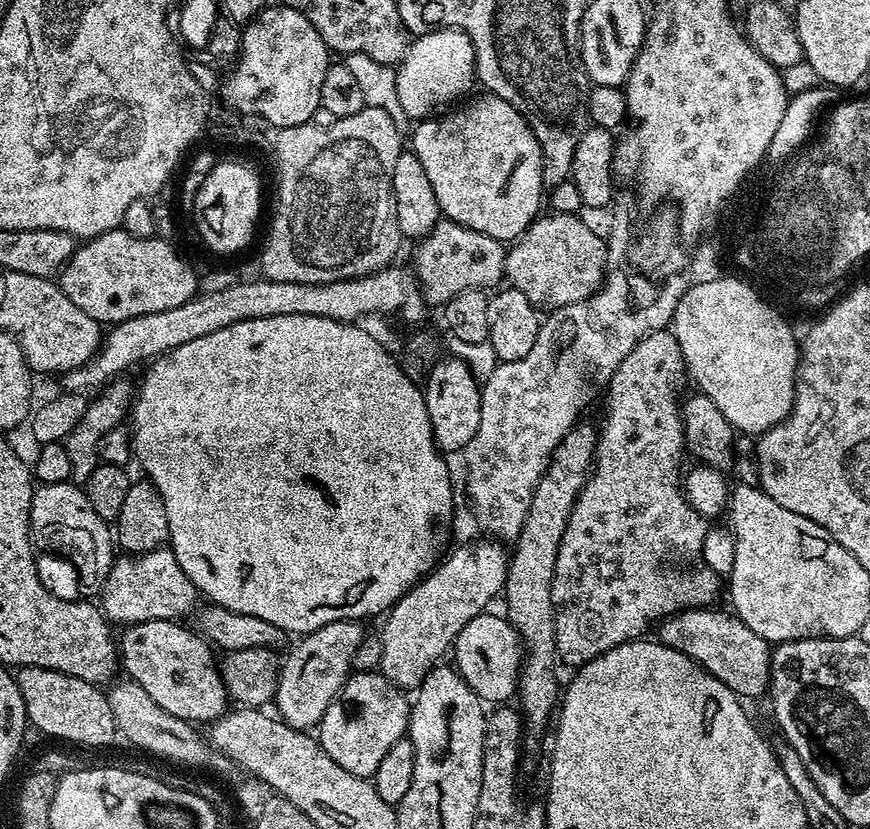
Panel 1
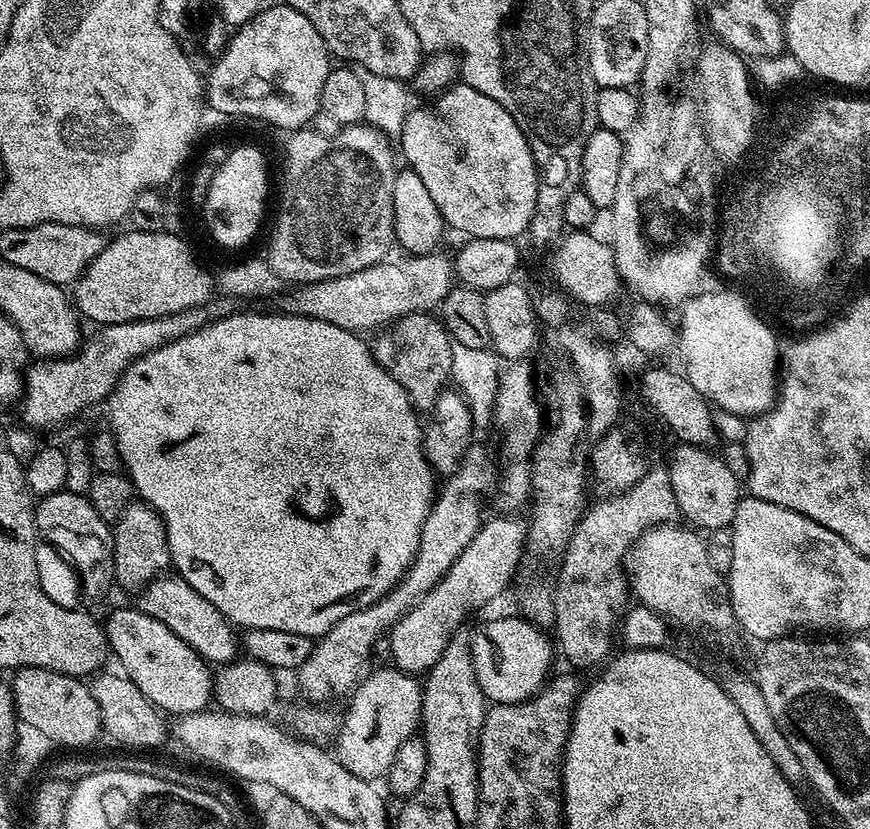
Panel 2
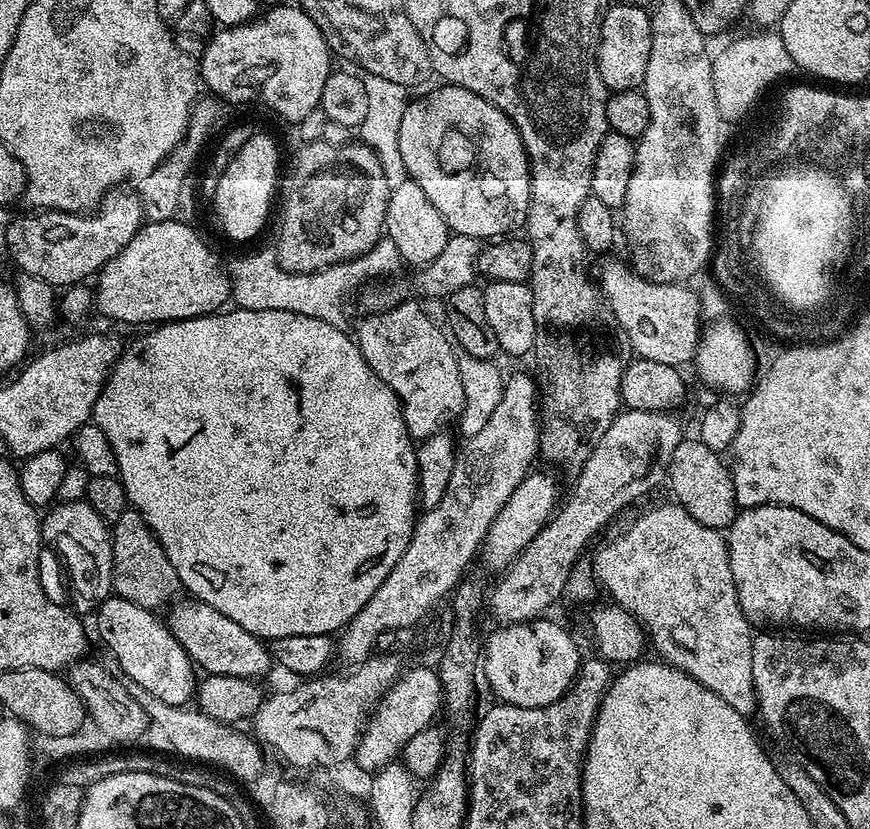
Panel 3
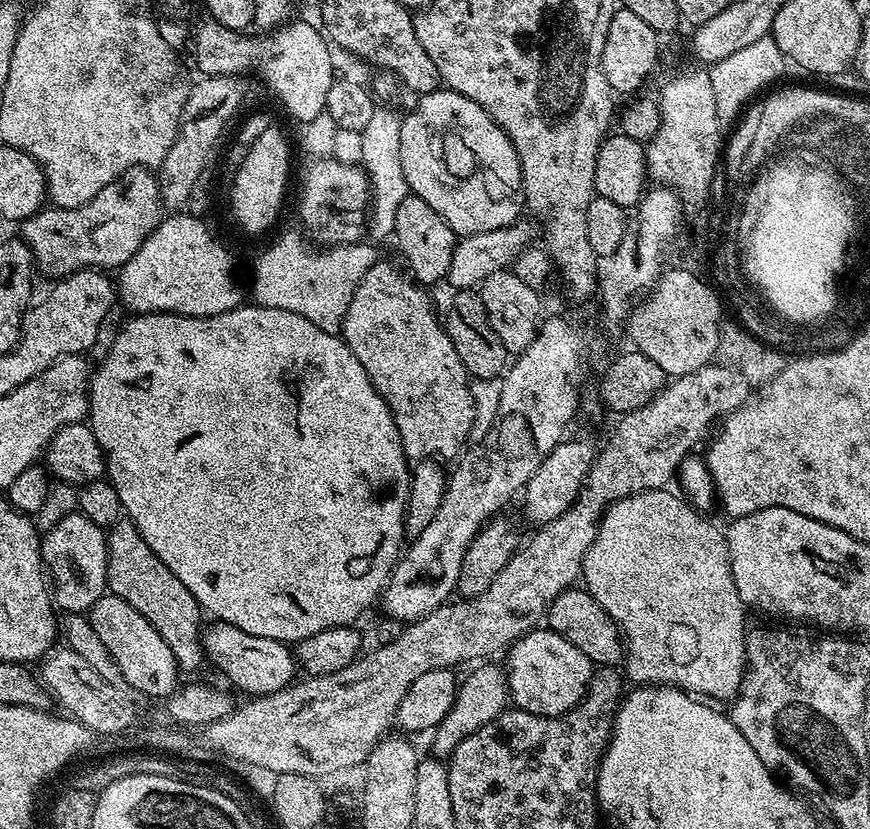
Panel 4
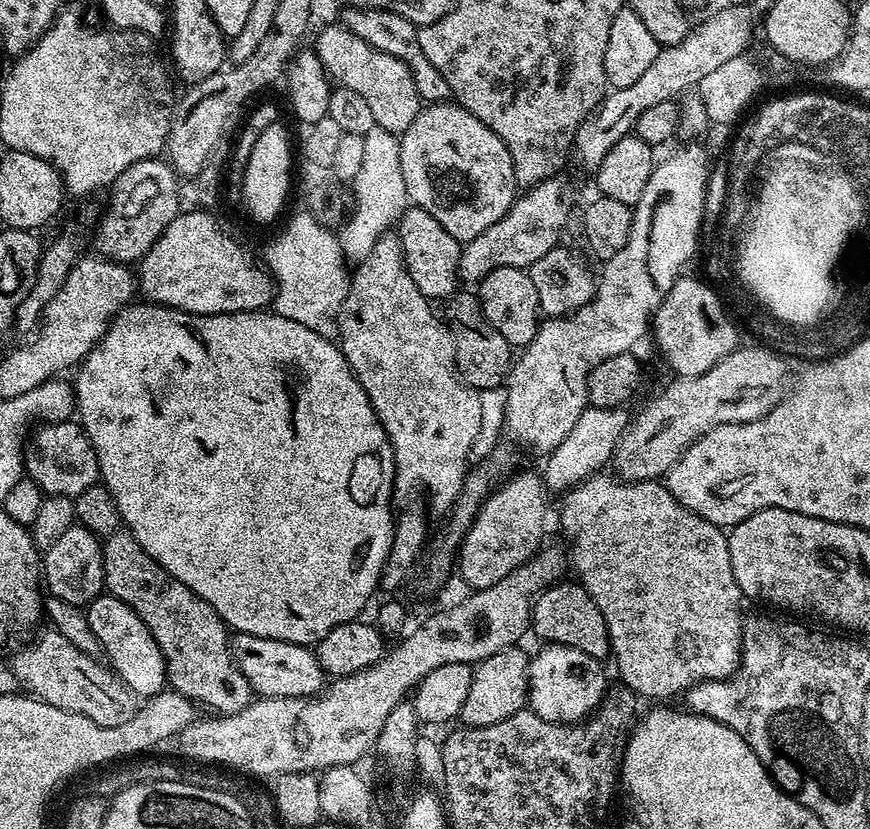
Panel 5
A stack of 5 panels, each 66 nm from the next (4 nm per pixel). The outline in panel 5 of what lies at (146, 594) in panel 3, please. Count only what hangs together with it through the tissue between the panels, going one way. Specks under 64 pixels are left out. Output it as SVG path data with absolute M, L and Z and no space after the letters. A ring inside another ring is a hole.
M121 530L103 541L104 549L104 587L107 595L118 598L146 622L150 634L154 634L154 642L158 642L158 650L164 655L164 665L168 675L167 687L171 691L182 694L187 700L197 706L212 708L213 713L221 716L238 714L254 699L248 679L238 670L236 660L232 657L230 629L224 619L194 590L190 590L178 578L171 576L165 568L158 566L142 546L132 536L131 532Z

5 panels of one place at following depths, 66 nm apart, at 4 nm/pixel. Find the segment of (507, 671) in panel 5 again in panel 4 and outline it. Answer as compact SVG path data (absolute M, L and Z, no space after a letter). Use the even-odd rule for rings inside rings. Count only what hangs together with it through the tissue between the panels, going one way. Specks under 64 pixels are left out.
M496 662L477 663L473 667L477 668L465 680L463 677L459 681L454 706L450 706L446 718L442 718L439 726L431 729L432 750L430 752L433 757L451 757L452 751L458 746L458 742L470 738L470 734L474 734L478 730L482 730L482 726L494 722L494 718L501 716L509 707L510 697L508 695L508 678L505 669L501 665L499 668L498 665L492 663Z

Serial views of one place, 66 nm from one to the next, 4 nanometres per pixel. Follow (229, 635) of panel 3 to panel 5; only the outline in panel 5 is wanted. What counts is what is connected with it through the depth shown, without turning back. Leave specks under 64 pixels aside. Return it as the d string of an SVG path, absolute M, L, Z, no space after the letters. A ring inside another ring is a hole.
M236 632L230 640L232 657L238 670L248 679L248 684L257 697L294 698L315 696L325 687L326 674L316 660L315 651L302 644L291 644L274 638L262 638L254 634Z

